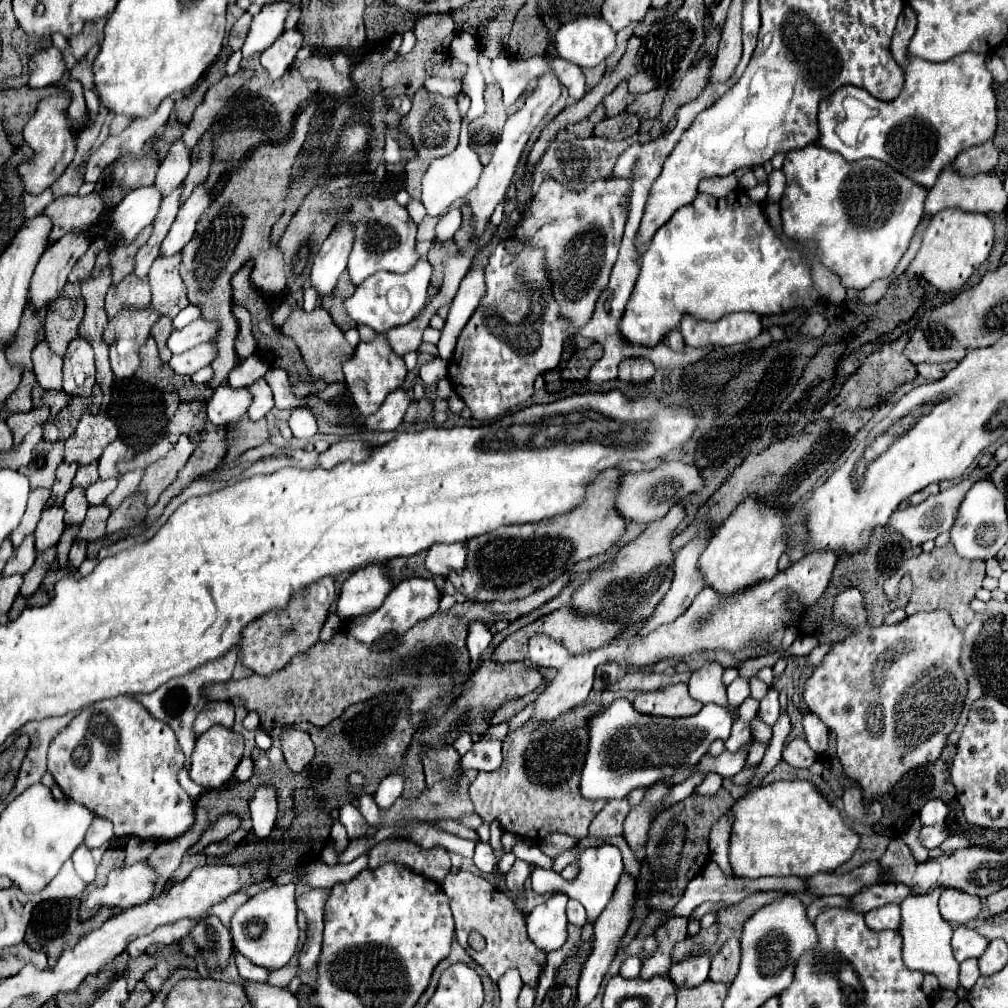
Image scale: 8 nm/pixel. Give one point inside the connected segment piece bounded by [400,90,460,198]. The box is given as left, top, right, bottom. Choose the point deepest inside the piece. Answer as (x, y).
(433, 124)

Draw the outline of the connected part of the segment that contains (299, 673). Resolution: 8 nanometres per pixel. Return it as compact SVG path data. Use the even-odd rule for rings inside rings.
M560 576L560 580L554 580L552 584L548 584L548 588L540 588L534 594L530 594L528 598L512 600L512 602L506 602L506 604L504 602L484 602L484 604L480 604L480 602L470 602L468 600L468 602L462 602L462 604L454 604L446 612L438 610L436 616L430 616L428 620L420 620L418 624L414 624L402 636L402 644L396 646L394 650L386 650L386 652L374 652L370 646L364 646L360 640L348 636L348 632L338 632L328 642L316 642L316 646L312 646L308 652L304 652L304 656L294 656L286 668L282 668L280 672L274 672L272 676L252 674L244 680L230 680L230 682L224 682L224 684L212 684L212 686L204 688L204 694L206 694L208 700L230 700L234 696L240 696L244 700L246 710L258 712L260 726L268 732L272 728L282 728L282 726L290 726L290 724L298 724L298 722L310 722L312 726L326 726L332 720L336 720L348 706L358 704L358 702L362 702L370 696L376 696L380 692L390 692L390 690L408 692L412 696L412 712L418 712L418 710L424 710L424 708L430 706L426 716L438 718L454 702L456 694L462 690L462 686L470 678L470 672L468 672L470 656L468 656L468 650L466 650L468 622L470 620L480 620L486 626L490 622L494 622L496 618L514 622L516 618L536 610L544 602L558 596L566 582L568 582L568 576Z

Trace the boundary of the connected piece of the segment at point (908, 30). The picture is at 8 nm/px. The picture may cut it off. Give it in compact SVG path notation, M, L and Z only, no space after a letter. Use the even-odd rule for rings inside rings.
M906 6L898 18L890 46L892 56L906 72L906 84L902 94L892 102L880 102L872 98L866 90L860 90L856 86L844 86L840 90L842 98L854 96L876 108L878 116L864 126L858 142L854 146L848 146L836 134L836 126L846 118L844 106L832 104L830 98L826 98L820 104L818 112L818 126L820 126L818 146L838 152L850 162L868 156L884 160L894 170L908 176L912 182L930 190L936 184L938 174L944 168L948 168L962 150L984 144L986 140L994 138L998 116L996 116L996 98L992 90L992 74L986 70L984 64L986 56L966 52L944 63L909 58L908 40L912 38L914 28L916 28L916 14L912 8Z

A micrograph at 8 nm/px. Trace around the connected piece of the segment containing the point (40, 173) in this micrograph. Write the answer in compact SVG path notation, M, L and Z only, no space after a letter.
M54 94L50 98L44 98L38 104L36 114L30 118L30 122L26 124L26 128L22 132L24 142L34 150L34 156L24 160L18 166L18 174L22 178L22 186L24 186L26 194L40 194L46 188L50 188L74 158L76 140L72 138L68 120L66 120L68 106L70 106L70 96L66 96L66 94Z

